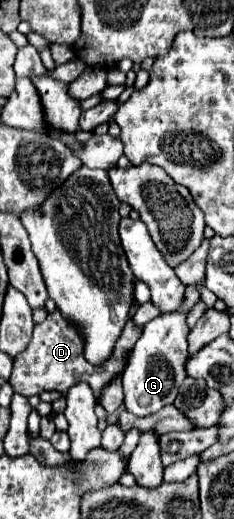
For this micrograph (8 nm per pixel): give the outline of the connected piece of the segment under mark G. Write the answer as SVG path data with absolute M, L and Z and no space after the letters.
M191 283L185 287L183 303L173 313L163 313L161 317L149 321L143 329L143 335L135 343L127 369L123 373L123 391L125 391L125 409L131 411L137 417L147 417L157 413L161 407L171 405L177 397L177 389L187 377L185 373L185 361L187 361L187 335L189 327L185 323L187 313L193 309L193 305L201 299L199 289L203 283Z

